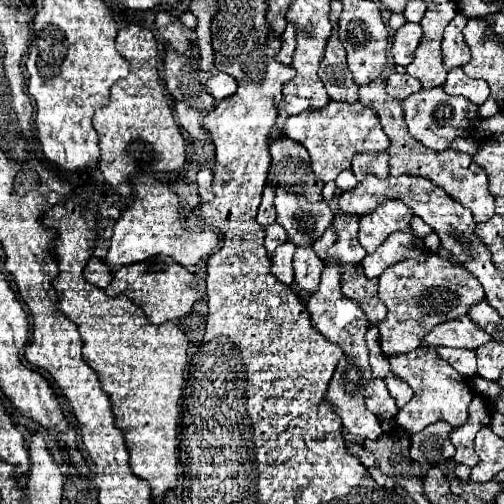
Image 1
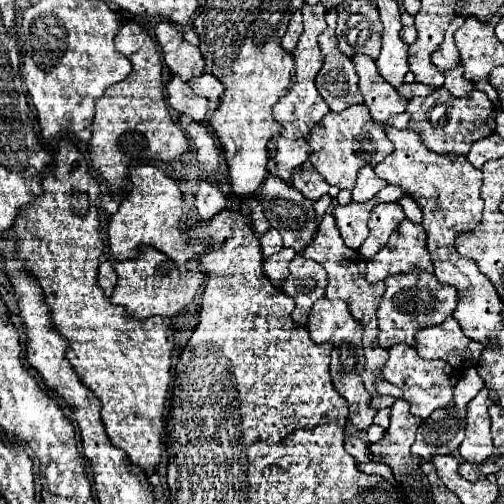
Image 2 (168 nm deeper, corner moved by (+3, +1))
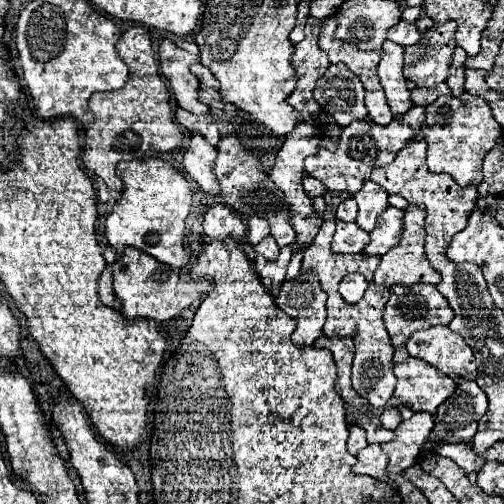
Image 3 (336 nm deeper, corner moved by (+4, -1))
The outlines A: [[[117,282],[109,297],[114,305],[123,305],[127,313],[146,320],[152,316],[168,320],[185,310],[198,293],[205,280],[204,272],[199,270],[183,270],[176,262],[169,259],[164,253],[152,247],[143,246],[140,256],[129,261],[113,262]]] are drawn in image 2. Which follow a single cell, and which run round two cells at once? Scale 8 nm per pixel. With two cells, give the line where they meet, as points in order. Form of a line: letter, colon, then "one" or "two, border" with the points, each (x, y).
A: one

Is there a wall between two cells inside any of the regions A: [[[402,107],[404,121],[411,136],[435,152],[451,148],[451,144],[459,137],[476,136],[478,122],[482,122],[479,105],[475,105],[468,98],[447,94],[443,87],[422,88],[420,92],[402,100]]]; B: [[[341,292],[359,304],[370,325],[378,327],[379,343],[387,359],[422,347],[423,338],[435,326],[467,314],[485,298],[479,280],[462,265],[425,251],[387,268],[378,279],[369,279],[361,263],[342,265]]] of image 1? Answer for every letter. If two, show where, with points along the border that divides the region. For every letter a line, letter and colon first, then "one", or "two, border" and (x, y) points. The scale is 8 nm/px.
A: one
B: two, border (378, 279), (377, 295), (385, 306), (386, 313), (383, 319), (376, 325)

